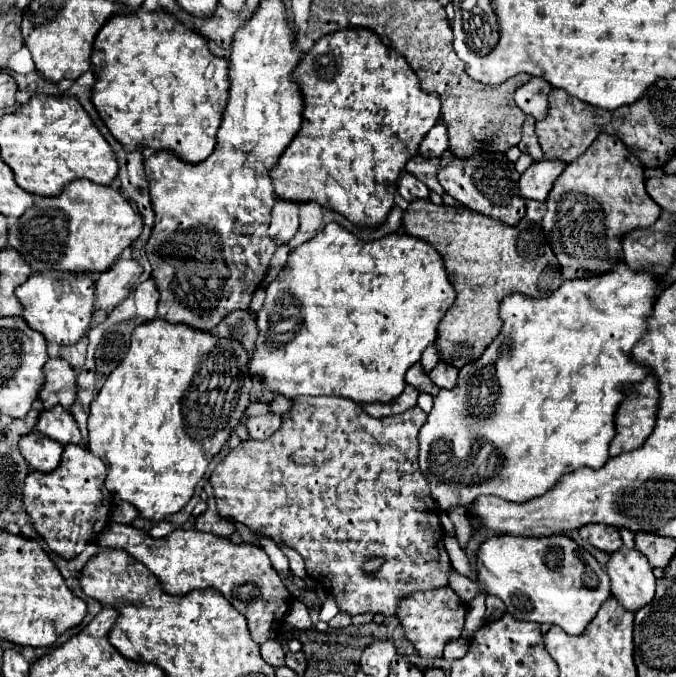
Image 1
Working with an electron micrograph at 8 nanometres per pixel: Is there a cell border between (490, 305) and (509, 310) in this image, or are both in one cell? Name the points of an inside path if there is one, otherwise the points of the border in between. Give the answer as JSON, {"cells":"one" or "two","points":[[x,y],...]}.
{"cells":"two","points":[[503,322],[500,317],[500,305],[508,295],[511,295],[513,292],[520,292],[533,298],[549,297],[562,285],[563,280]]}

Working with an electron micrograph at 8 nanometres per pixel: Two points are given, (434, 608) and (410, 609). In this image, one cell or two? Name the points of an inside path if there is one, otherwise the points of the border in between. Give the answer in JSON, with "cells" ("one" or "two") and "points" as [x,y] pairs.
{"cells":"one","points":[[422,609]]}

